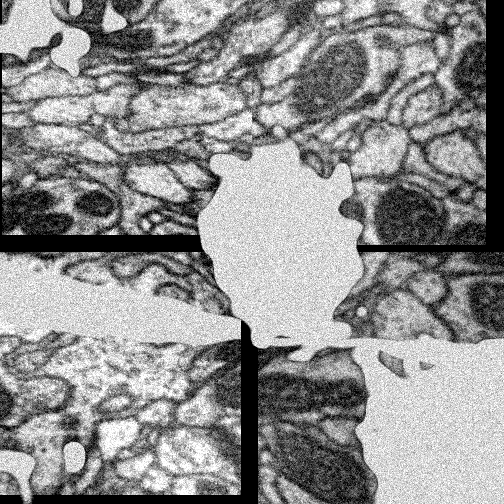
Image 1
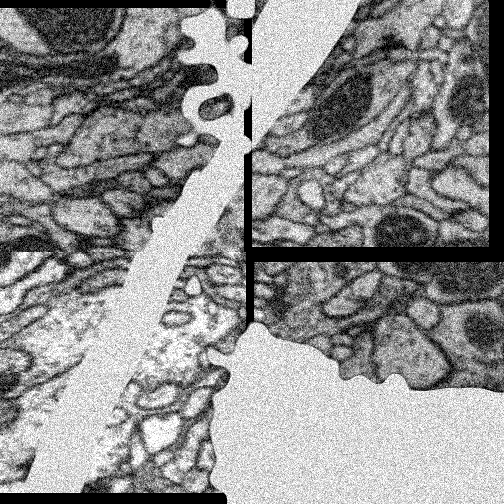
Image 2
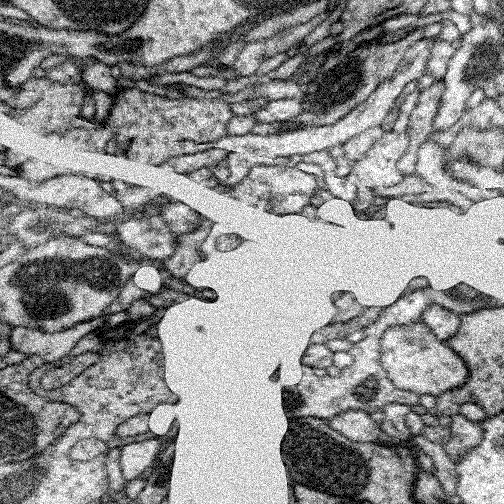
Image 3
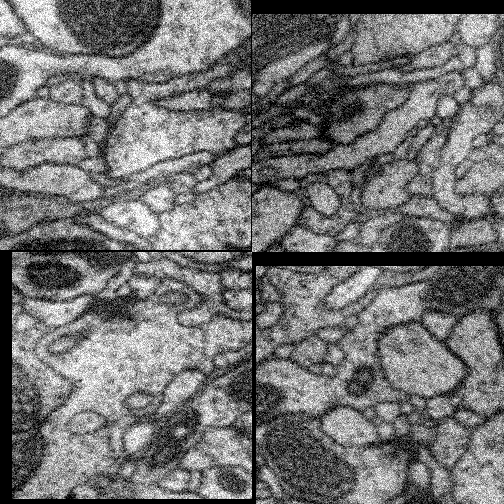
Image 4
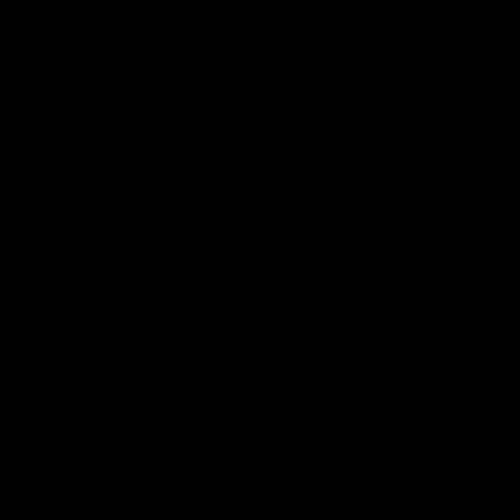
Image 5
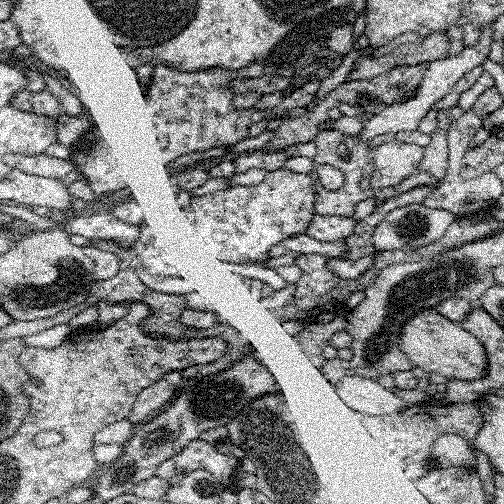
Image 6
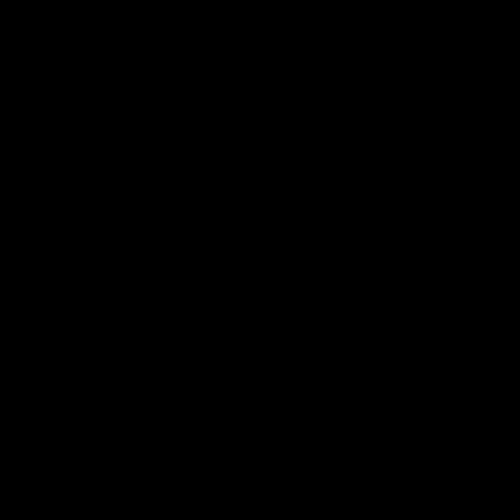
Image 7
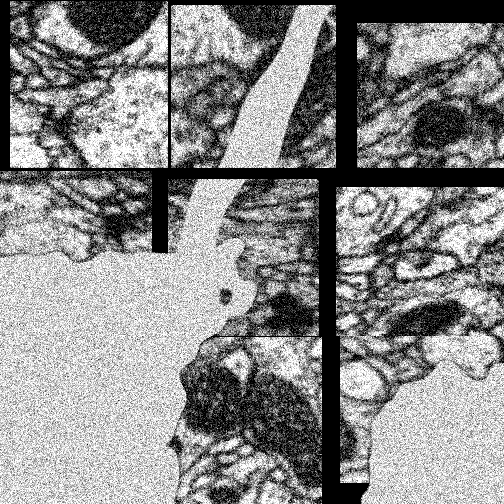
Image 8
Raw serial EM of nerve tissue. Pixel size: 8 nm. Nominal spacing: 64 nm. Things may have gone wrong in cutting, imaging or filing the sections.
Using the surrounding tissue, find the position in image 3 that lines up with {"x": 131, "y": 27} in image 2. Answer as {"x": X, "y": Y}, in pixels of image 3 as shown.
{"x": 157, "y": 10}

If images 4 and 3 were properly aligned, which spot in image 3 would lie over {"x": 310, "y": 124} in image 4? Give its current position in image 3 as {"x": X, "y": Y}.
{"x": 297, "y": 103}

